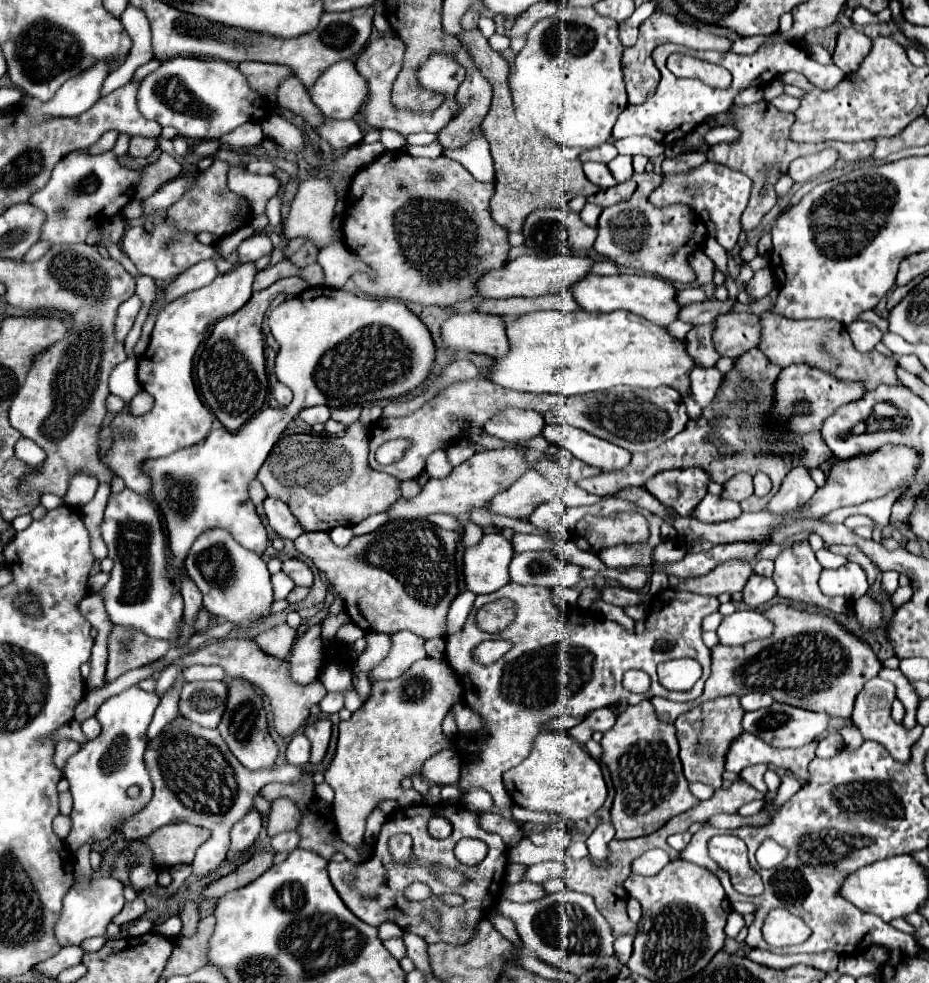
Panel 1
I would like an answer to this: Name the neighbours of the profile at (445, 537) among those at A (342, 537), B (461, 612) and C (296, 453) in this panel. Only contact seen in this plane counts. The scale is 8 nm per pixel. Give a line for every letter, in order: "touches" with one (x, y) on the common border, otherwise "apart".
A: touches (339, 545)
B: touches (447, 613)
C: touches (316, 530)

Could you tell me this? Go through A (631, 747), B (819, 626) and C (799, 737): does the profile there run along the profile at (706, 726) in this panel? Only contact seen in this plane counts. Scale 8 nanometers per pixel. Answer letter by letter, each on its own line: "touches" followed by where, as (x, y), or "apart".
A: touches (678, 754)
B: touches (704, 702)
C: touches (741, 722)

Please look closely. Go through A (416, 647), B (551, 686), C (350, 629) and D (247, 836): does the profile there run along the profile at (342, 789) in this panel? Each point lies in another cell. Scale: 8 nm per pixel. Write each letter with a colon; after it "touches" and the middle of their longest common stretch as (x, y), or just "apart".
A: touches (401, 673)
B: touches (457, 676)
C: apart
D: apart

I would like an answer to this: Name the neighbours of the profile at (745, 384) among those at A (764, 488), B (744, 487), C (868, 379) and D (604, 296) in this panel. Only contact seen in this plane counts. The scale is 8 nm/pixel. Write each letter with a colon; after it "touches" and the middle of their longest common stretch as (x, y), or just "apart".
A: touches (768, 477)
B: touches (739, 473)
C: touches (768, 358)
D: apart

